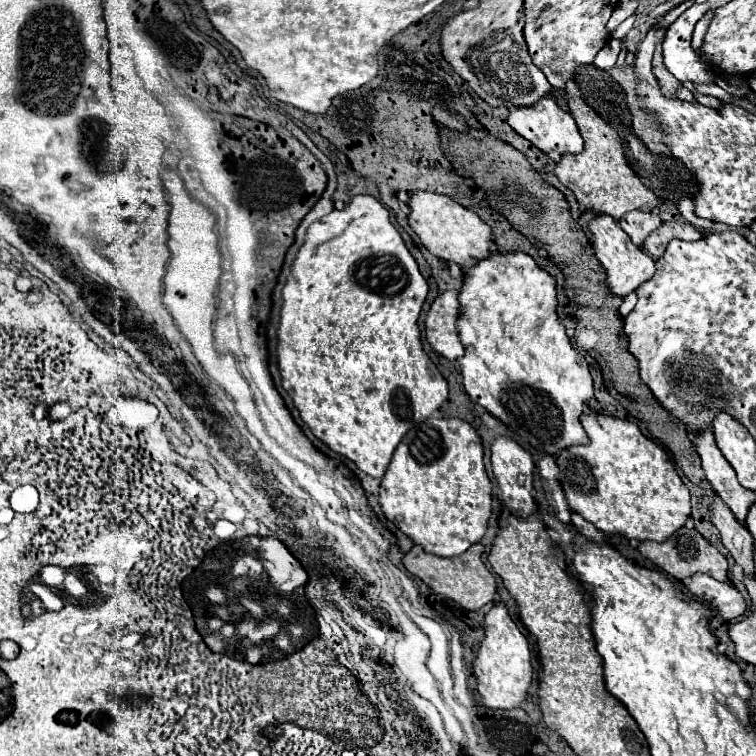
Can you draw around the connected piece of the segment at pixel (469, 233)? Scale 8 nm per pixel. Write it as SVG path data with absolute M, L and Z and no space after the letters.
M414 192L408 200L410 206L410 226L422 240L422 244L440 260L456 262L460 268L468 270L470 266L486 260L490 256L490 244L494 240L492 228L482 222L474 212L460 206L448 196L432 194L432 192Z

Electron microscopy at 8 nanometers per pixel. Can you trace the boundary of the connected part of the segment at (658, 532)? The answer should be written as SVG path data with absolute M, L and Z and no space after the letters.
M604 414L580 418L590 444L572 446L556 456L568 504L604 534L664 542L690 516L690 492L664 448L648 440L634 422Z

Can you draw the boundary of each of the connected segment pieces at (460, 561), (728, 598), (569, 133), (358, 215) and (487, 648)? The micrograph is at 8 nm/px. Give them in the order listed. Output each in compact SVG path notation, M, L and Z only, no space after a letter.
M474 544L472 548L468 548L462 556L454 556L454 558L440 558L440 556L432 556L428 552L424 552L420 546L414 546L406 556L404 556L404 568L418 576L424 584L428 584L434 592L458 602L462 608L466 610L478 610L482 608L486 602L490 602L496 594L496 578L494 574L486 568L486 564L482 562L482 554L484 554L484 546L482 544Z
M696 574L692 576L688 590L698 600L714 604L714 608L726 622L740 618L746 610L746 602L742 594L730 582L718 582L706 574Z
M544 96L540 102L536 102L536 106L530 106L530 108L512 108L510 116L508 116L508 124L520 136L524 136L530 144L534 144L538 150L542 150L544 154L550 154L550 152L558 152L560 156L562 154L580 154L584 148L584 140L578 132L578 126L574 122L572 114L564 112L550 96Z
M354 196L342 210L330 212L328 216L320 218L318 222L314 222L308 228L304 244L292 262L290 276L282 290L282 310L280 310L280 326L278 326L278 348L276 348L278 368L282 374L282 388L292 398L294 406L300 412L300 418L310 426L312 434L318 440L322 440L330 450L352 460L364 474L368 474L372 478L384 476L384 472L390 464L390 458L392 458L398 442L402 440L402 436L414 424L430 418L432 412L436 412L448 398L448 384L442 378L442 374L438 372L438 368L432 364L428 354L422 350L422 342L420 342L418 316L420 316L422 304L426 300L426 294L428 294L428 284L426 284L424 276L420 274L416 260L404 246L400 232L390 224L388 210L374 196Z
M496 604L484 616L484 640L480 642L478 654L474 658L474 678L476 690L482 696L484 706L494 710L512 710L518 708L528 694L532 682L532 666L530 666L530 650L528 642L518 630L518 626L508 616L504 604Z

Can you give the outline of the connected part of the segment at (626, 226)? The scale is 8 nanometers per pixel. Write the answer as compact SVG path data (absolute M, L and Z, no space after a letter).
M632 210L632 212L626 212L622 218L620 218L620 228L630 236L630 240L634 244L638 244L638 248L644 246L644 240L646 236L656 230L662 220L658 218L658 214L654 212L642 212L642 210Z

